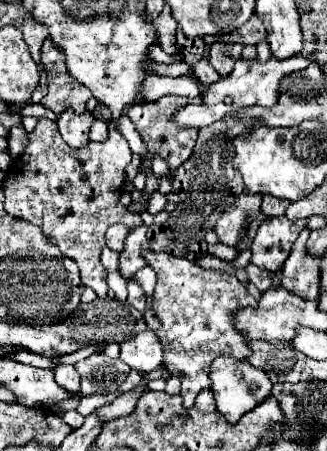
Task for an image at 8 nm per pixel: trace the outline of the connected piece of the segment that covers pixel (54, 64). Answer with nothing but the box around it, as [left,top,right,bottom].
[41,38,91,114]

